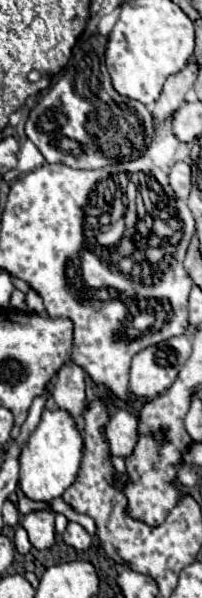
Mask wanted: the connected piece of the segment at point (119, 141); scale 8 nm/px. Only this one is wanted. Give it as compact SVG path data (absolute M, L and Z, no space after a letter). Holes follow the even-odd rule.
M93 33L83 37L69 59L63 77L47 89L41 101L31 109L25 123L27 137L39 147L47 163L63 163L73 169L99 169L119 161L131 161L143 155L147 139L153 135L153 117L145 105L119 95L105 67L107 35ZM67 143L89 145L91 157L65 153Z

